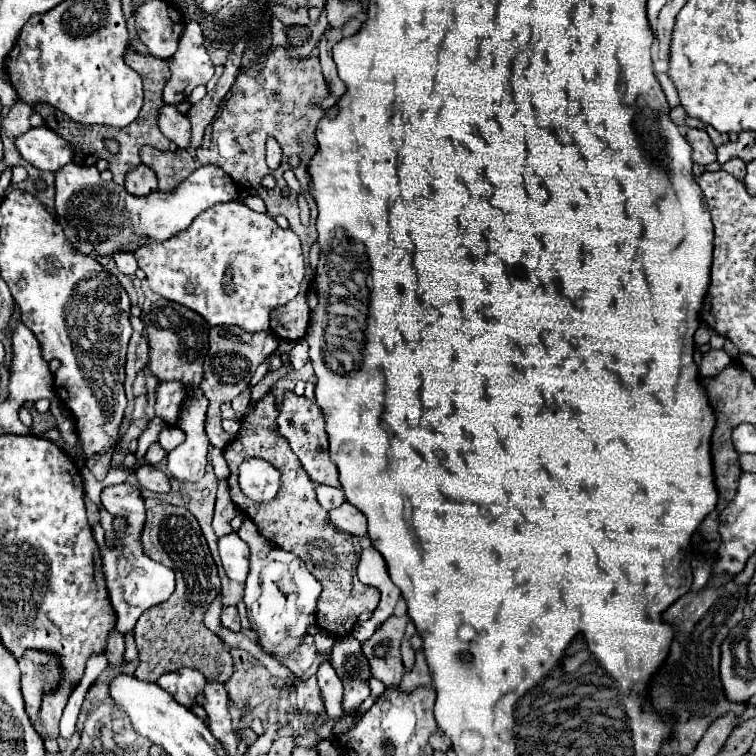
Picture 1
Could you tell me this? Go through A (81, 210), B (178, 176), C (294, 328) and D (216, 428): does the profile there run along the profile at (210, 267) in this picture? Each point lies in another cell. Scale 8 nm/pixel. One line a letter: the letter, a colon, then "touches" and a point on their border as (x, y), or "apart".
A: touches (186, 227)
B: apart
C: touches (284, 305)
D: touches (241, 327)

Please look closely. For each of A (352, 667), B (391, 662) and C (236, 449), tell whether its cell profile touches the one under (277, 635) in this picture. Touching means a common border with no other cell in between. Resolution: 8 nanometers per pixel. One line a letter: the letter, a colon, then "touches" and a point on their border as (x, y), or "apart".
A: apart
B: apart
C: touches (291, 553)

